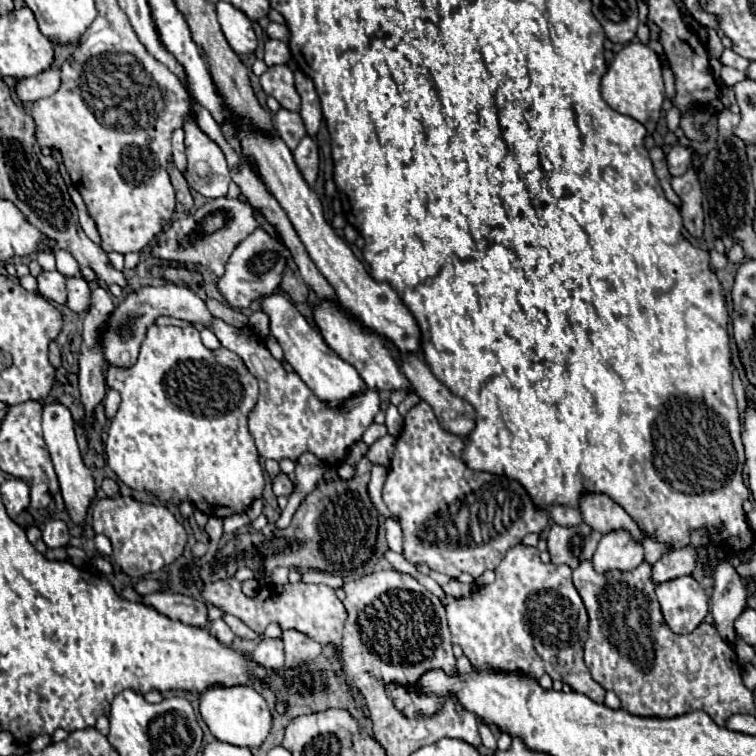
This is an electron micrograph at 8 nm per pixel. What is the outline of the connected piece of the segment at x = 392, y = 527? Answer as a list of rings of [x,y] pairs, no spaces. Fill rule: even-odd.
[[[382,518],[382,524],[386,528],[386,538],[388,538],[390,550],[402,554],[404,552],[404,548],[402,548],[402,528],[392,518]]]

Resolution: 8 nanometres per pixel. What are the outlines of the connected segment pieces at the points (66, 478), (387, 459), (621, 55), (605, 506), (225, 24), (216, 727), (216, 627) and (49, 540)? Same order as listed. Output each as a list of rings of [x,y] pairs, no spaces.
[[[60,402],[46,404],[44,414],[42,414],[42,432],[44,432],[44,440],[46,440],[48,452],[52,456],[52,462],[54,462],[54,470],[56,470],[58,480],[60,480],[62,496],[64,496],[66,508],[70,512],[70,518],[76,524],[84,524],[88,506],[92,502],[92,496],[96,494],[96,486],[94,486],[92,472],[82,462],[82,456],[80,456],[80,450],[76,444],[76,434],[74,434],[74,420],[72,420],[68,406],[64,406]]]
[[[390,434],[378,438],[378,440],[370,446],[370,462],[372,462],[372,464],[384,464],[384,466],[389,469],[395,442],[396,438],[390,436]]]
[[[630,42],[626,44],[612,60],[608,66],[606,74],[602,76],[602,98],[620,114],[626,114],[640,124],[648,128],[648,132],[654,132],[654,126],[660,118],[662,110],[662,100],[664,100],[664,82],[662,82],[662,70],[658,56],[652,48],[640,44],[640,42]]]
[[[584,494],[580,500],[580,512],[584,522],[590,524],[600,534],[608,534],[614,530],[628,530],[638,544],[644,542],[638,524],[630,518],[630,514],[622,506],[618,506],[606,494]]]
[[[218,2],[216,12],[218,12],[218,22],[222,26],[222,32],[228,44],[232,46],[232,50],[238,55],[255,51],[256,36],[248,16],[228,2]]]
[[[216,684],[206,688],[206,692],[200,694],[200,716],[214,738],[234,746],[248,746],[248,748],[258,748],[266,740],[272,726],[272,716],[266,700],[248,684],[244,686]]]
[[[218,618],[218,620],[212,622],[212,626],[210,626],[210,634],[216,636],[216,638],[218,638],[222,644],[226,644],[226,646],[234,640],[234,632],[228,628],[228,624],[226,624],[222,618]]]
[[[50,520],[44,530],[42,530],[44,542],[48,548],[60,548],[60,546],[68,546],[70,534],[68,534],[68,526],[62,520]]]

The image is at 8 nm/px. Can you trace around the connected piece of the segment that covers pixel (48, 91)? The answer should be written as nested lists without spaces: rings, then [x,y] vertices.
[[[50,68],[40,72],[34,78],[24,78],[14,84],[14,92],[20,102],[34,102],[46,96],[52,96],[60,84],[60,70]]]

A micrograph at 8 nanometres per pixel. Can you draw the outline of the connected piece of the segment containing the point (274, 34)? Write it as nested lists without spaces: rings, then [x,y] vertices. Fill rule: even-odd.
[[[270,22],[269,23],[269,37],[272,39],[288,41],[289,30],[288,30],[287,26],[284,24]]]

